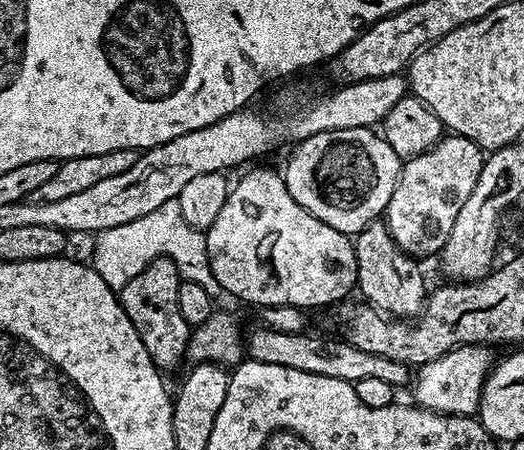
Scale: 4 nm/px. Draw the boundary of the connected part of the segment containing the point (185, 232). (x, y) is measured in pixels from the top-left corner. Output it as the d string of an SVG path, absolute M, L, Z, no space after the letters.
M178 198L165 202L153 214L145 214L145 218L133 218L133 222L125 222L125 226L113 226L109 230L98 233L95 240L95 261L93 267L111 289L118 294L128 282L137 278L149 262L167 256L177 266L183 280L197 282L197 286L209 290L215 298L221 289L213 270L209 266L207 238L200 229L189 226L181 216L181 202Z

